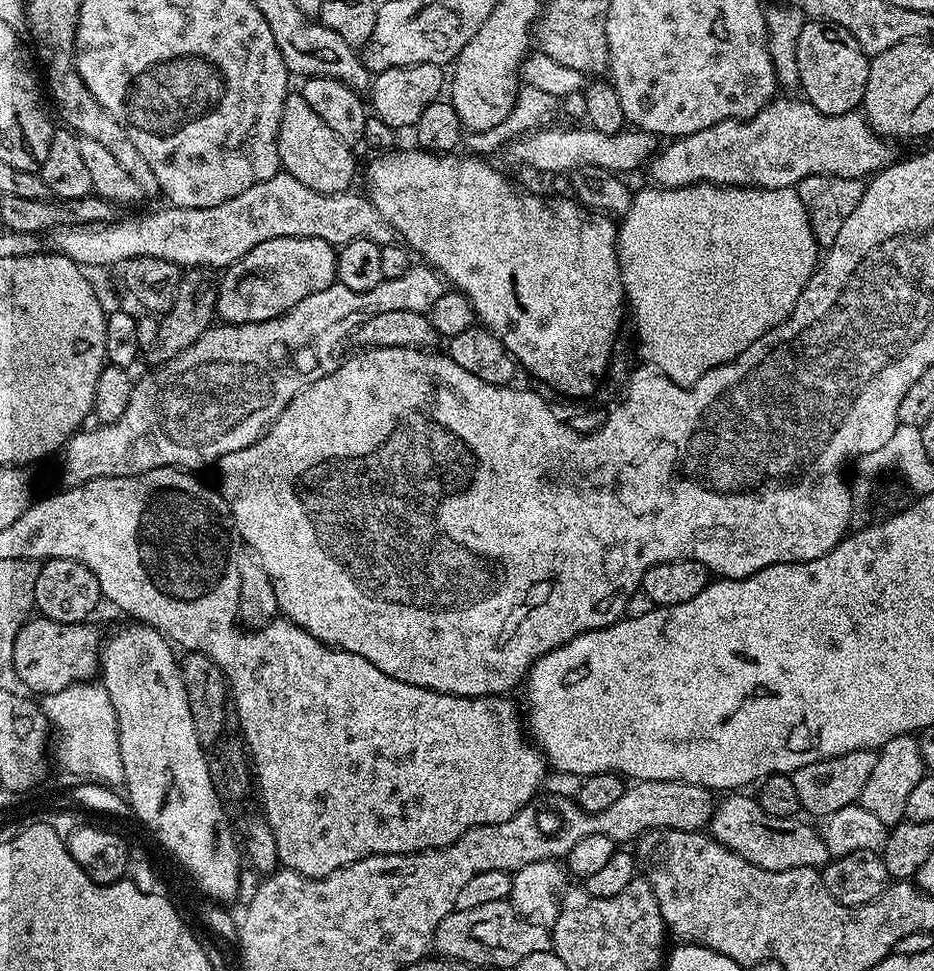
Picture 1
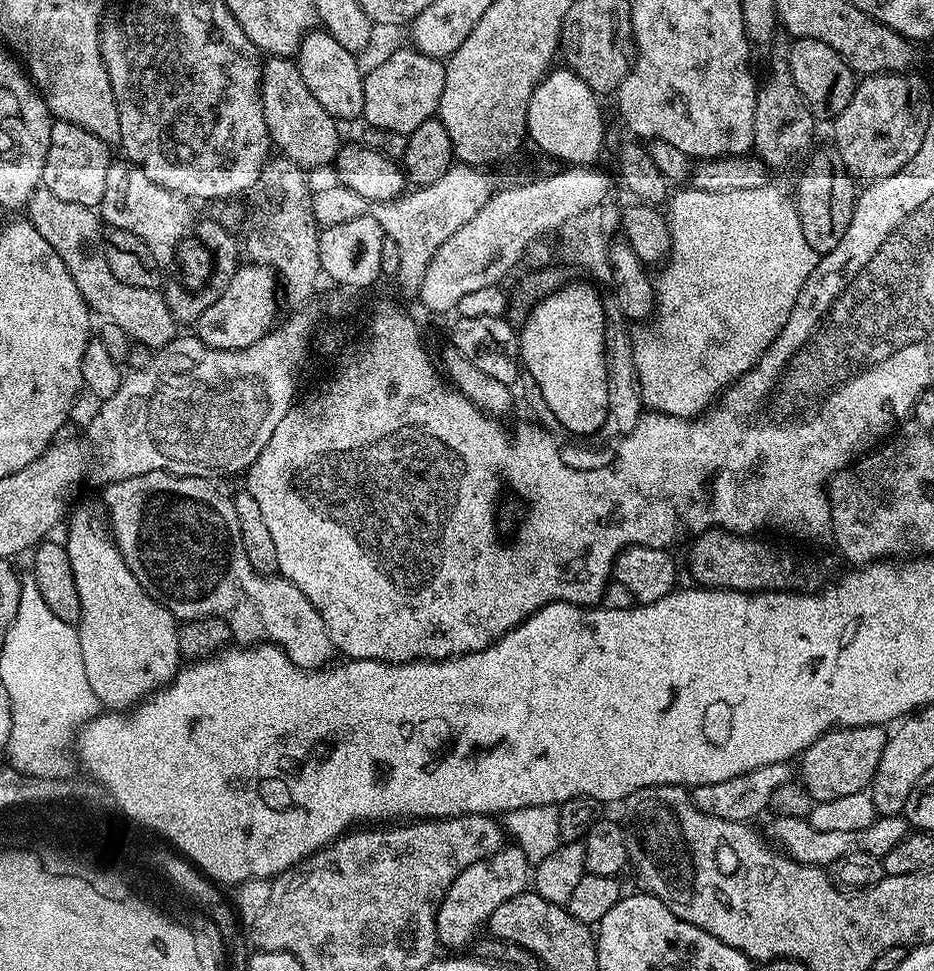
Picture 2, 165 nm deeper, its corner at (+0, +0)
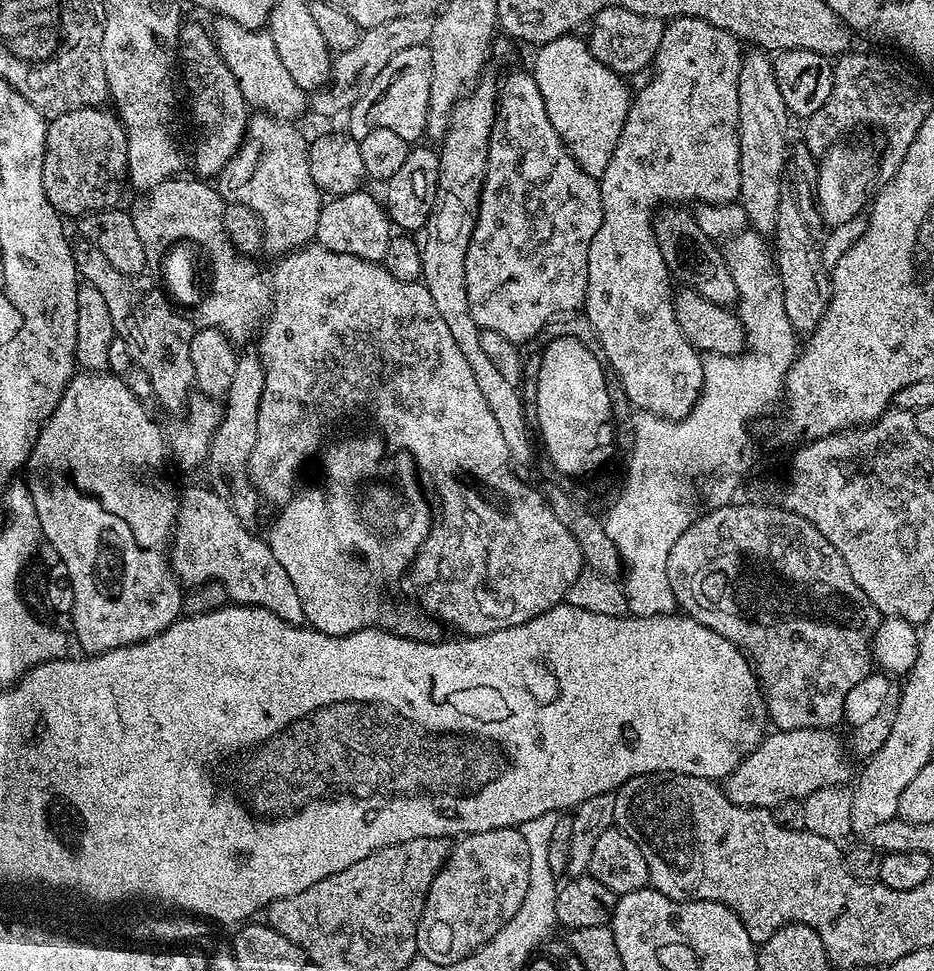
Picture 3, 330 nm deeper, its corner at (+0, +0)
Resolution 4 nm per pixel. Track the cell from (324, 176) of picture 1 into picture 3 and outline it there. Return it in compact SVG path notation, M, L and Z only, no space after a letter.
M225 16L219 17L215 23L216 25L211 25L210 31L215 39L216 48L222 54L226 66L230 66L238 82L238 90L242 90L249 106L256 110L263 110L269 116L277 116L279 120L289 122L295 121L297 119L295 116L302 115L304 108L306 112L310 104L309 93L302 86L298 86L294 78L290 78L290 70L286 70L286 65L282 62L282 54L278 54L278 46L274 46L274 38L266 30L238 26L238 22L230 22L230 18Z

